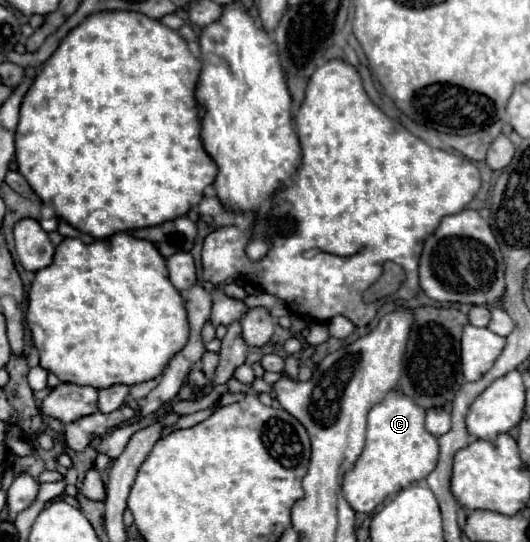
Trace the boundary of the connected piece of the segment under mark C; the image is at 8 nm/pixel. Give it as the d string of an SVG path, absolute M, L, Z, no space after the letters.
M390 390L382 402L370 408L364 450L354 462L354 466L344 474L344 482L342 482L344 496L356 512L372 514L386 496L398 492L400 488L406 488L412 482L422 482L434 470L438 460L438 438L424 428L424 414L426 414L424 408L418 406L410 396L402 394L400 390Z

